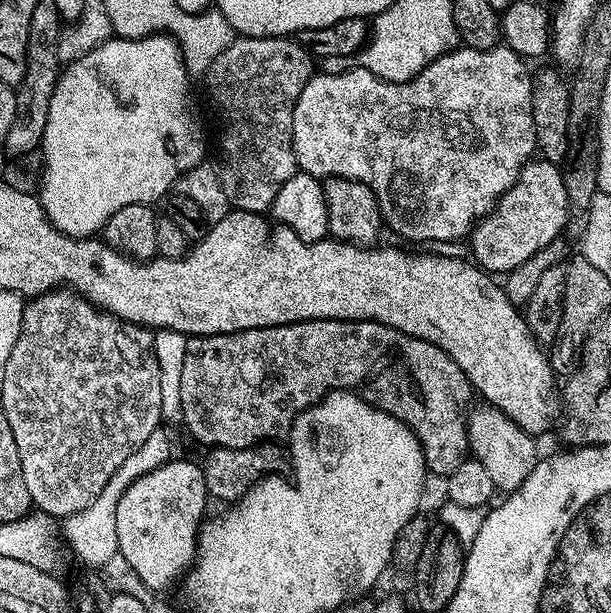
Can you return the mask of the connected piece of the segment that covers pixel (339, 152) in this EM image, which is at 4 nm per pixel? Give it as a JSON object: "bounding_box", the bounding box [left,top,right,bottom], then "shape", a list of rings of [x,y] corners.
{"bounding_box":[289,43,537,241],"shape":[[[500,43],[494,49],[452,48],[450,53],[443,54],[431,65],[425,66],[411,81],[381,81],[362,67],[347,69],[344,73],[316,72],[303,84],[289,118],[289,144],[296,166],[316,179],[346,179],[369,185],[379,201],[382,224],[411,241],[455,241],[458,237],[466,238],[479,218],[490,213],[499,196],[515,182],[519,169],[537,149],[531,114],[533,77],[530,72],[527,74],[523,65],[526,65],[524,58],[508,49],[506,44]]]}

